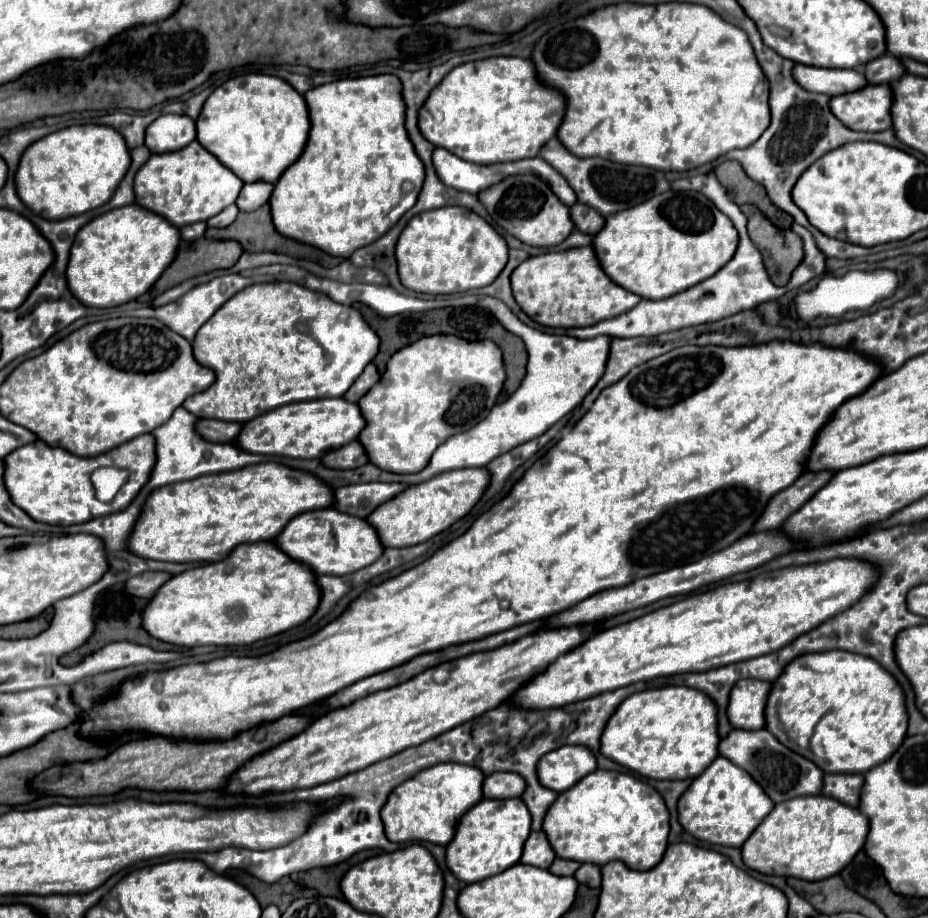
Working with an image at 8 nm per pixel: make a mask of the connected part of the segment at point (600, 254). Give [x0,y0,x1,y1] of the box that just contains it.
[592,190,738,300]

